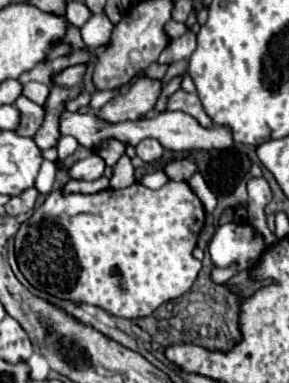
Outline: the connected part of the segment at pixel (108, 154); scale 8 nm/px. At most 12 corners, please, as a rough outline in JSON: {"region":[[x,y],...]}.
{"region":[[107,139],[103,147],[95,147],[109,167],[125,153],[125,145]]}

